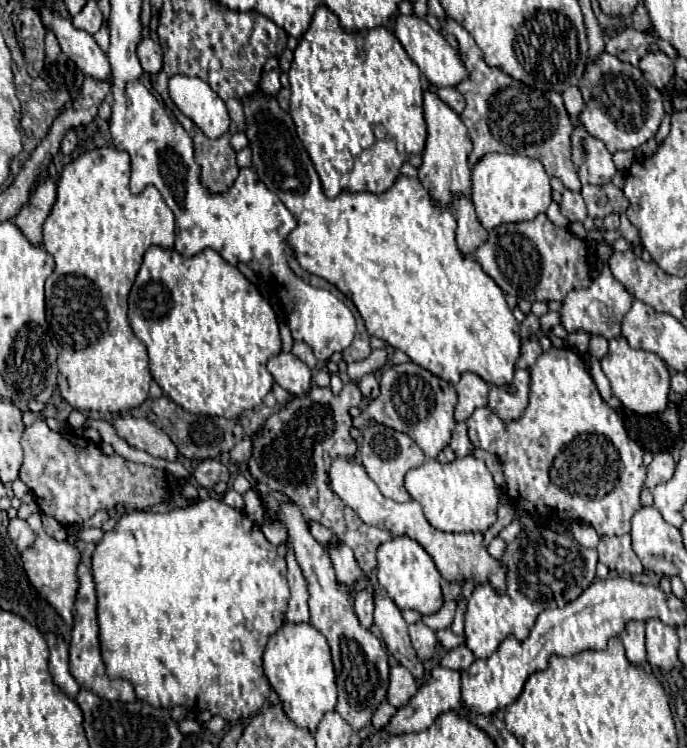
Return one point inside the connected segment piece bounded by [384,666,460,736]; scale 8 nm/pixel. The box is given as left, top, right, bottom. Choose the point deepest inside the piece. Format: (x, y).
(441, 693)

